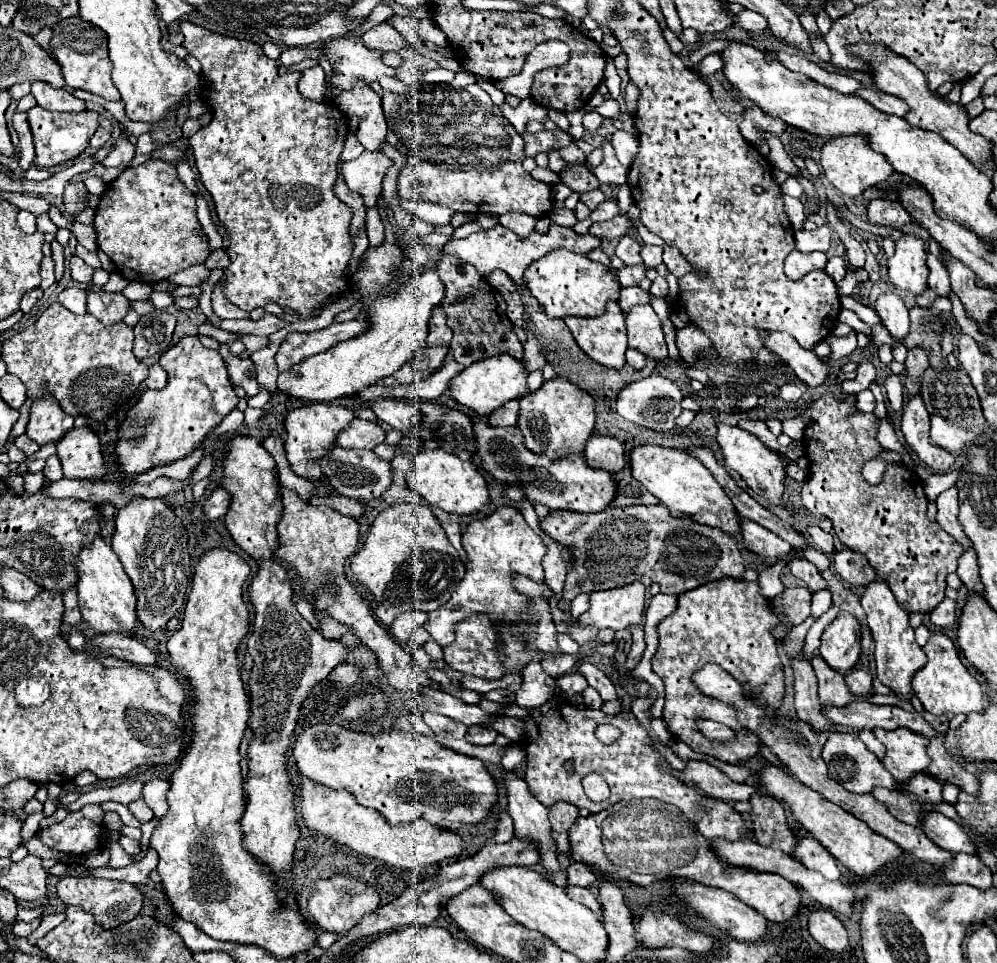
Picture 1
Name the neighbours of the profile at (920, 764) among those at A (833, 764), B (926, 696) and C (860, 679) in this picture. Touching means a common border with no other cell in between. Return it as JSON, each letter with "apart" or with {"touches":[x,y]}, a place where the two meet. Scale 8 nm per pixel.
{"A":{"touches":[889,772]},"B":"apart","C":"apart"}

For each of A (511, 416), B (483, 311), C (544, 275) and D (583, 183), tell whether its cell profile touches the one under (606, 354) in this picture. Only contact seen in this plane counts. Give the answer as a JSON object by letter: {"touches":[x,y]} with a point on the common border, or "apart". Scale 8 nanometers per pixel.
{"A":"apart","B":"apart","C":{"touches":[594,315]},"D":"apart"}

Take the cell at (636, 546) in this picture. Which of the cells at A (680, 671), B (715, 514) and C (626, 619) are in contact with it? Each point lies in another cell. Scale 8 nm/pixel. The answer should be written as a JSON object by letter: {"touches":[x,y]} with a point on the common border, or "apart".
{"A":{"touches":[710,581]},"B":{"touches":[701,523]},"C":{"touches":[614,587]}}

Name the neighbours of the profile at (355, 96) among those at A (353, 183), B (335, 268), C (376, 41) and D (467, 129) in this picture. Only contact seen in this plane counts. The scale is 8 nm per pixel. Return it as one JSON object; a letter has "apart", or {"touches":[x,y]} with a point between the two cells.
{"A":{"touches":[372,150]},"B":{"touches":[339,108]},"C":"apart","D":{"touches":[383,111]}}

